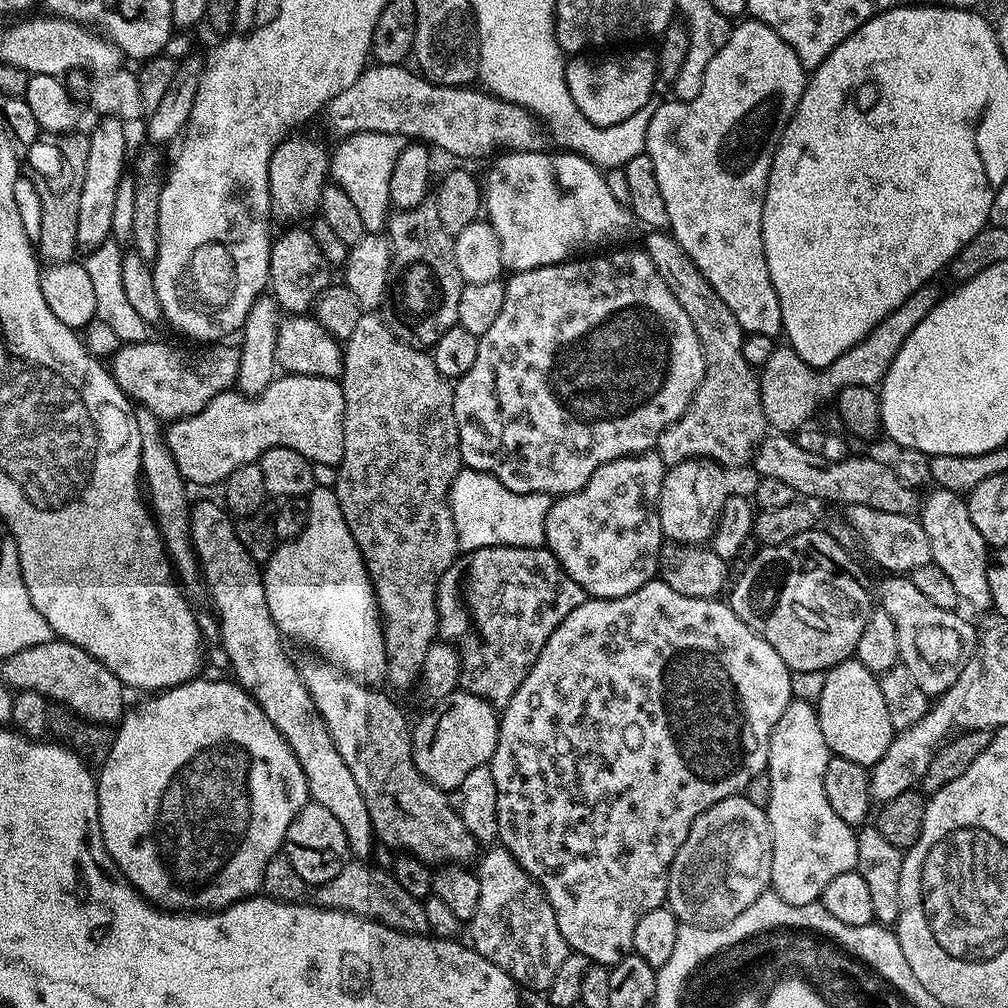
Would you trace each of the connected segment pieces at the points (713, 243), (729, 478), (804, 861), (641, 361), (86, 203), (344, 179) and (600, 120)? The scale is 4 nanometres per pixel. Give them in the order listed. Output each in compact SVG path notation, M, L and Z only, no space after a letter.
M744 18L733 27L732 32L728 35L726 46L714 54L714 62L706 66L706 82L702 86L702 94L698 98L687 102L669 99L669 104L656 104L652 110L650 126L646 130L646 142L644 143L646 155L650 162L654 162L654 174L658 174L658 187L662 190L662 198L666 198L666 214L668 215L667 227L670 229L677 242L686 250L686 254L698 266L698 270L706 278L710 286L730 306L730 314L738 318L738 326L749 337L752 336L780 336L783 333L782 310L778 302L778 294L770 282L770 270L766 266L764 257L764 239L762 238L762 210L764 209L764 191L768 188L768 175L772 169L772 159L776 153L776 147L780 141L780 136L784 133L784 127L790 122L794 110L804 93L806 83L806 69L798 62L794 50L770 26L766 26L760 20Z
M687 458L673 463L665 471L664 481L660 483L660 499L658 501L658 511L660 514L660 531L669 541L680 546L700 546L711 541L721 513L728 505L728 499L737 495L744 484L744 476L740 472L735 472L732 468L723 468L720 464L715 464L712 458Z
M793 699L786 706L784 717L777 722L768 743L766 777L768 776L768 788L772 791L772 797L766 803L766 811L772 831L771 887L780 895L781 900L803 908L815 905L822 890L826 890L826 886L830 886L838 874L851 872L856 866L856 832L853 825L842 822L826 798L824 775L829 755L817 709L804 700Z
M636 248L612 252L609 256L569 258L562 264L547 264L541 268L516 272L513 280L507 281L502 314L498 314L490 330L480 337L474 366L470 366L470 370L466 370L466 374L454 384L454 418L460 439L460 458L467 467L475 472L490 474L511 492L545 492L548 496L559 498L569 492L582 490L594 470L611 460L655 449L660 435L680 419L704 380L702 346L698 342L698 334L694 334L695 327L690 326L690 318L686 318L686 310L682 310L682 306L678 306L678 298L670 294L654 262L650 262L647 252Z
M116 116L103 117L100 122L93 130L90 138L90 152L84 160L82 194L79 195L76 245L86 254L99 247L113 233L115 224L111 220L108 220L108 224L112 228L104 228L104 224L96 224L96 220L104 220L104 216L118 214L117 192L122 178L124 158L128 155L128 149L125 146L125 123Z
M356 130L345 136L348 137L337 146L336 152L334 148L330 158L331 179L339 188L346 190L346 194L350 194L350 202L354 202L358 214L362 214L365 233L383 233L390 213L392 171L402 151L402 140L386 131Z
M632 48L629 52L608 52L605 56L592 56L589 60L586 56L584 54L569 55L564 65L564 73L570 96L574 98L582 114L590 118L590 122L609 128L630 118L630 114L642 110L642 106L646 106L653 99L652 91L655 90L656 84L658 85L658 56L653 49L652 52L648 48Z

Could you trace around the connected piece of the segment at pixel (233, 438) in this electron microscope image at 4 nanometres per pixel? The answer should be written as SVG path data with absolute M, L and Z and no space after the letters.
M284 374L273 379L264 393L252 399L234 390L216 395L203 411L188 419L173 421L166 430L168 448L178 462L179 472L191 485L210 486L225 481L238 467L259 461L268 449L298 450L313 465L338 466L344 458L344 420L347 404L343 385L335 377Z

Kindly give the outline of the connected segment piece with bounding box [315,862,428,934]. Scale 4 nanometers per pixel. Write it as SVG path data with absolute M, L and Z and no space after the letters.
M349 862L343 870L334 874L330 882L319 885L315 889L315 903L321 909L332 909L335 912L349 912L360 916L363 920L372 920L376 924L384 924L396 932L424 934L428 932L428 923L423 903L407 893L399 882L384 872L370 872L363 868L363 863Z

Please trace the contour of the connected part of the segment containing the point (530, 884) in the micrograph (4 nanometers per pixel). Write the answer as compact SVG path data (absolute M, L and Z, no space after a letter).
M507 848L496 849L479 861L480 901L478 914L470 922L471 947L482 958L494 962L511 980L537 994L551 989L558 970L570 954L568 943L558 930L554 910L544 897L539 884L528 871L511 856Z

